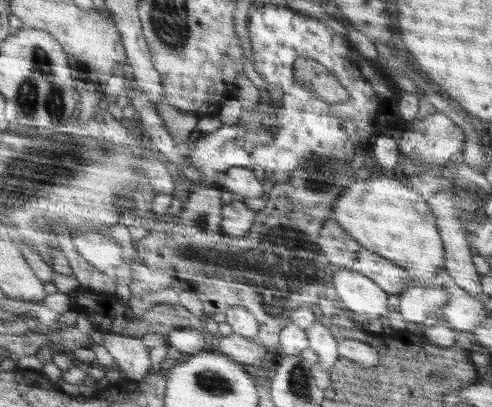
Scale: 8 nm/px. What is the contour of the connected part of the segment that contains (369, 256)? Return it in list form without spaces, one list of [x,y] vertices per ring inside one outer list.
[[[363,246],[357,250],[357,258],[348,267],[361,275],[369,276],[390,294],[403,293],[409,287],[410,274],[403,267],[399,267],[393,261],[383,259],[382,255],[374,251],[367,251]]]

